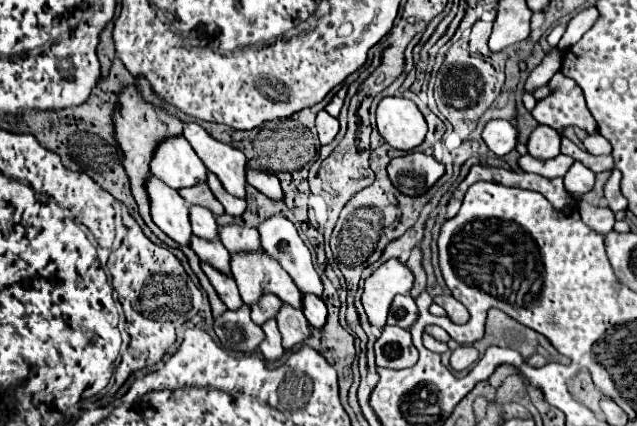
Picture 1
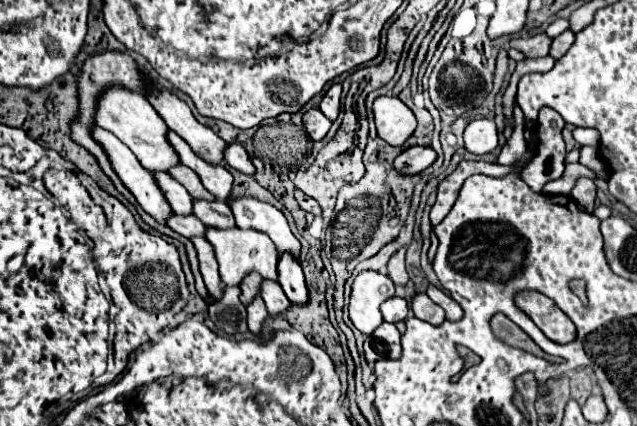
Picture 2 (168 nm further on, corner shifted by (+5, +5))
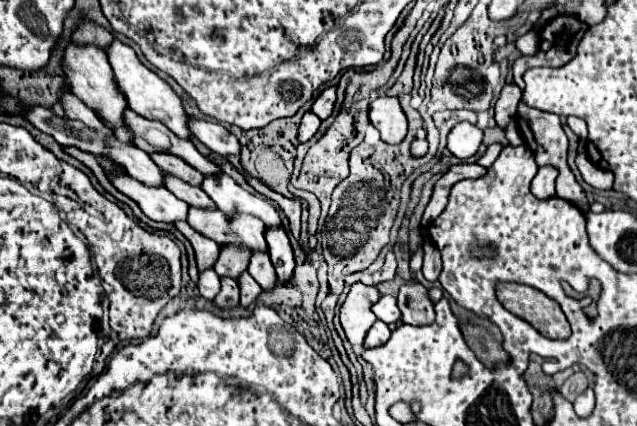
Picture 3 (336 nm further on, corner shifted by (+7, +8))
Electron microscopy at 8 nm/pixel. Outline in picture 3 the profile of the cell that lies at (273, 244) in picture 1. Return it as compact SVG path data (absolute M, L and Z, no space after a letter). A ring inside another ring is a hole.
M228 174L204 176L200 188L228 216L232 216L236 212L246 212L246 214L252 214L252 216L258 216L260 220L264 220L264 224L268 228L282 224L278 210L274 208L274 204L270 204L270 200L264 200L264 198L254 196L248 190L240 188Z

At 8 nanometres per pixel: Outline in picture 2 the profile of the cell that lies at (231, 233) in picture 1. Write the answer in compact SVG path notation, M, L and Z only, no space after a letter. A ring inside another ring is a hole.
M194 201L194 215L212 229L234 229L234 215L224 201Z

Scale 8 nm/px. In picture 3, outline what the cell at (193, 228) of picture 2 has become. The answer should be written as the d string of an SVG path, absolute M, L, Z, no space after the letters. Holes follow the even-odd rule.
M106 172L108 180L114 184L118 192L124 196L132 198L140 210L156 222L176 222L176 220L186 220L188 214L188 204L184 200L178 200L168 192L164 186L146 186L138 182L136 178L120 172Z

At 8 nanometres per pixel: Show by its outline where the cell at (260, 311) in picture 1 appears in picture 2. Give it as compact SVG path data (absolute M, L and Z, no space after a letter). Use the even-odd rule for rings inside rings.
M254 273L254 275L248 275L242 283L242 295L240 295L240 301L248 307L248 303L252 303L254 297L260 295L260 285L262 285L262 275Z

